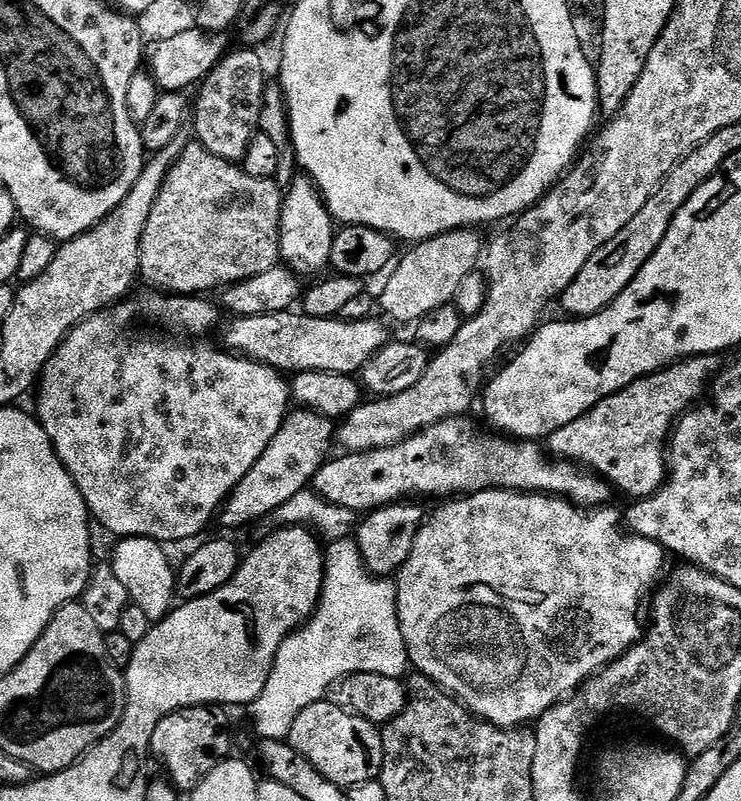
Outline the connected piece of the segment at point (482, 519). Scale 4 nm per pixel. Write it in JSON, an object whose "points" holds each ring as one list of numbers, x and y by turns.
{"points":[[487,488,485,492,464,494,441,504,444,505,433,516,431,513,420,525,406,562,399,572,395,573,398,622,402,638,406,642,411,667,419,675,433,680,449,696,460,701,473,716,499,728,531,725,539,720,542,714,546,714,546,710,568,699,588,679,613,664,619,656,629,652,642,639,640,603,643,602,644,595,646,600,649,593,657,587,665,571,666,553,664,547,652,540,625,534,622,531,621,513,619,516,612,506,585,510,558,496,539,492,509,492,502,488]]}

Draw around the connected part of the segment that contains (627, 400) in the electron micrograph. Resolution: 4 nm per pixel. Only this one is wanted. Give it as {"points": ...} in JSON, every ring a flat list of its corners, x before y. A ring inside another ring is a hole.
{"points":[[689,356,687,360,669,364,660,372,643,376,630,386,618,390,618,394,595,404,586,414,582,414,582,418,574,418,570,426,562,426,562,430,547,436,547,451,553,457,571,460,572,463,591,470,595,475,607,480,617,493,625,492,626,495,632,496,633,501,645,500,664,484,666,441,676,421,709,391,718,371,716,362,716,356]]}

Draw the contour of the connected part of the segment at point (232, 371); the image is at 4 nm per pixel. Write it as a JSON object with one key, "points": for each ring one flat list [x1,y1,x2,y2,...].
{"points":[[128,298,102,312,87,316,81,324,73,326,64,343,56,347,56,353,44,367,38,381,40,401,34,412,40,425,46,430,62,466,66,466,70,478,74,478,95,523,97,520,106,531,113,532,116,538,141,536,161,542,188,540,191,536,198,535,211,520,213,523,226,497,235,490,238,482,242,482,242,478,246,478,246,474,250,474,254,462,262,458,266,446,270,446,274,434,278,434,284,417,290,411,290,384,275,368,247,360,244,356,237,356,219,347,211,348,208,344,175,344,172,340,135,340,128,333,128,327,135,322,139,312,139,306,132,298]]}

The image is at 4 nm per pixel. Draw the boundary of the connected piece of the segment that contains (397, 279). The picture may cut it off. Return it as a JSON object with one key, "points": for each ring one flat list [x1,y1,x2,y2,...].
{"points":[[476,230,447,232,409,247,412,249,401,258,400,265,398,260,395,267,387,273,388,281,380,292,380,300,378,296,379,311,381,308,390,319,412,326,443,304,453,303,462,278,477,271,481,263,486,244,483,239,480,241,480,234]]}

